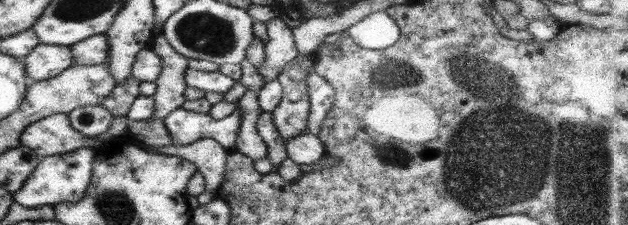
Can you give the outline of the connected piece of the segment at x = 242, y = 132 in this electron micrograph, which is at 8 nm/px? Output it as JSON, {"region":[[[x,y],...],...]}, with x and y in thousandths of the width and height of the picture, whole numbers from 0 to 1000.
{"region":[[[392,400],[382,436],[382,453],[387,462],[387,476],[384,480],[384,542],[374,618],[374,649],[369,662],[369,671],[392,689],[403,724],[408,720],[408,711],[414,711],[414,702],[425,680],[425,662],[420,649],[417,613],[409,596],[408,573],[408,538],[411,538],[411,516],[416,498],[411,476],[408,427],[409,413]]]}

